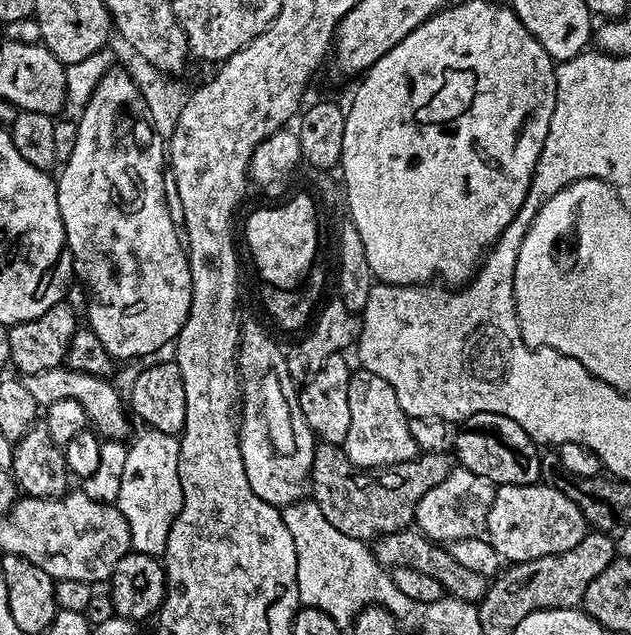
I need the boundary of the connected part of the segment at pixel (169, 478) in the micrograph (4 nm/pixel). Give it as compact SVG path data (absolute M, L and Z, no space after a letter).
M144 428L142 432L135 442L127 445L117 504L129 523L132 550L162 558L169 539L169 527L173 527L173 519L177 519L183 502L177 471L179 439L174 433L156 429Z

